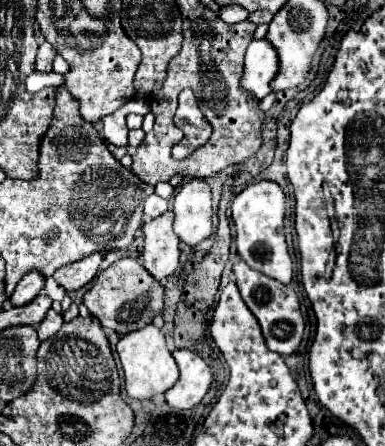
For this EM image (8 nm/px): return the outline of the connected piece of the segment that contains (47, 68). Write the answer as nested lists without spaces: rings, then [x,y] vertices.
[[[44,42],[36,54],[36,72],[52,72],[52,60],[56,56],[56,50],[50,42]]]

